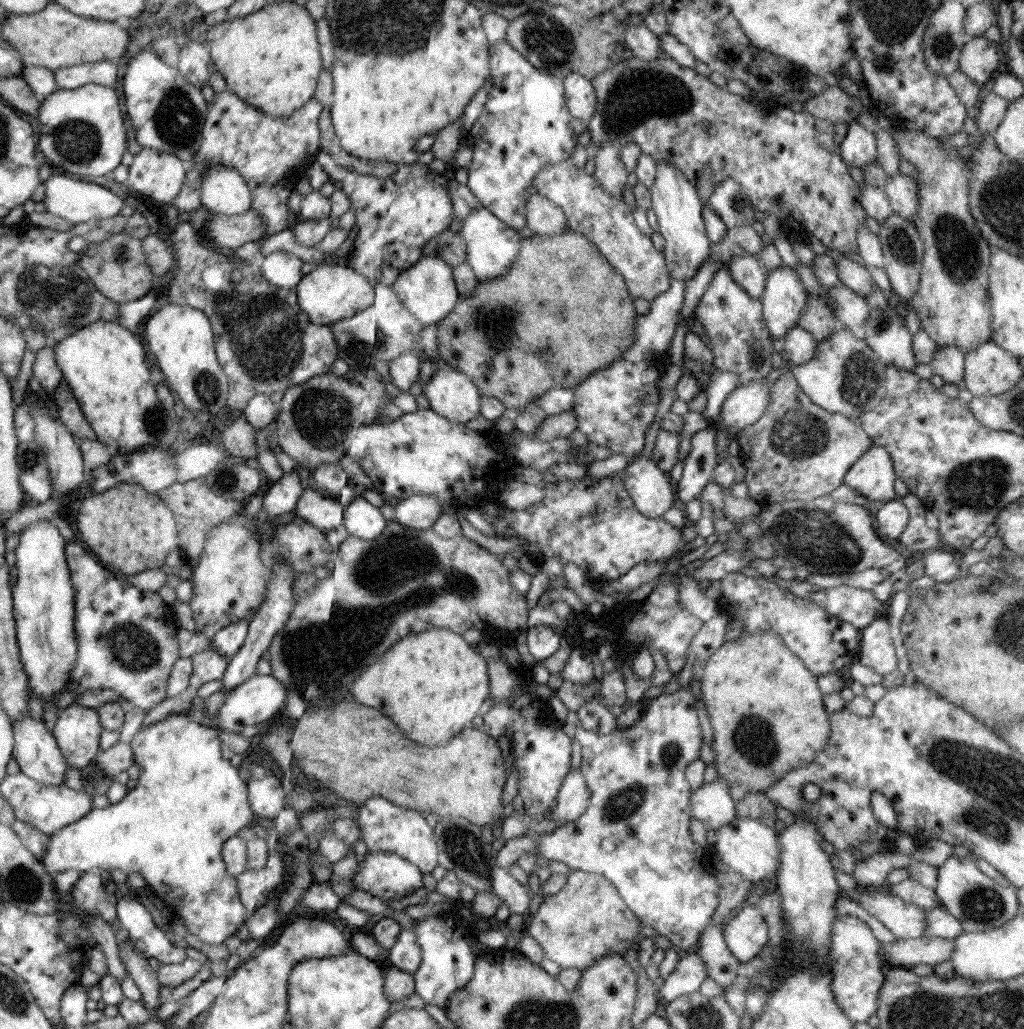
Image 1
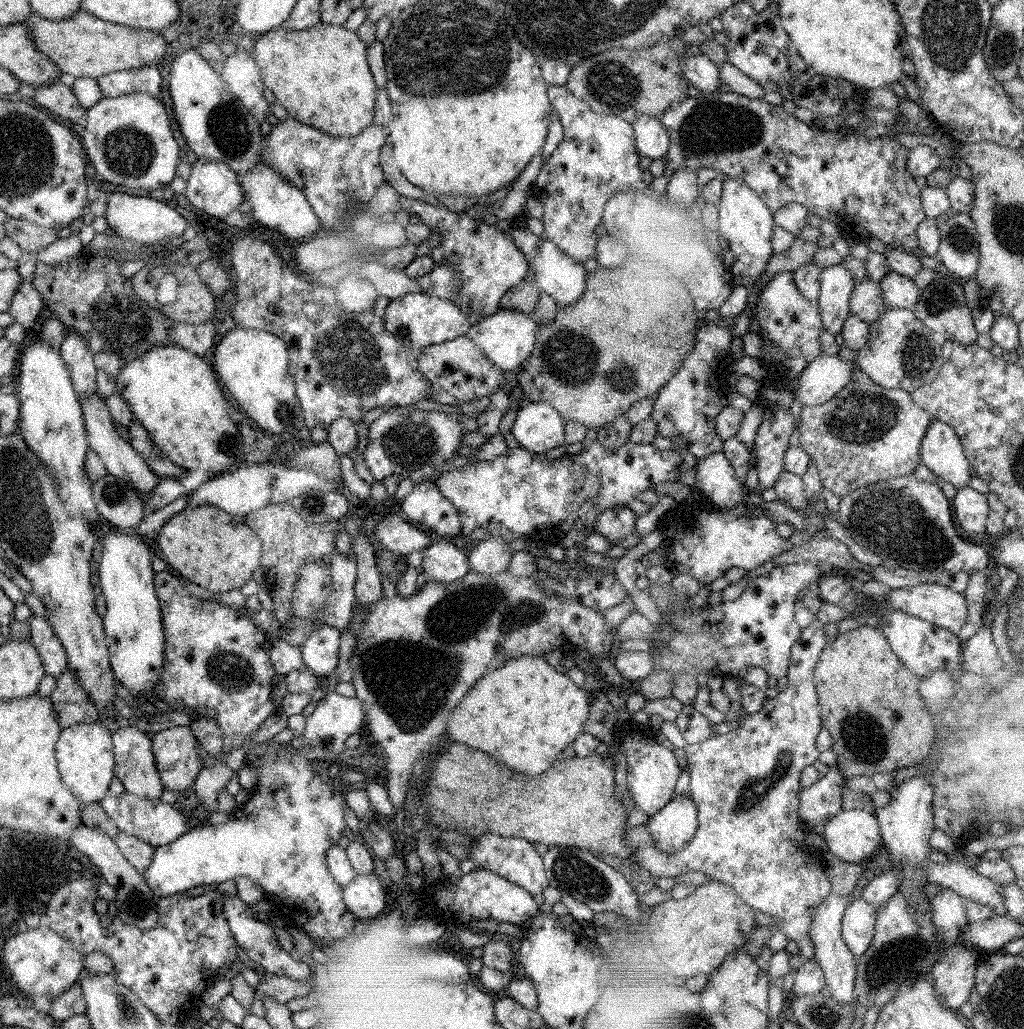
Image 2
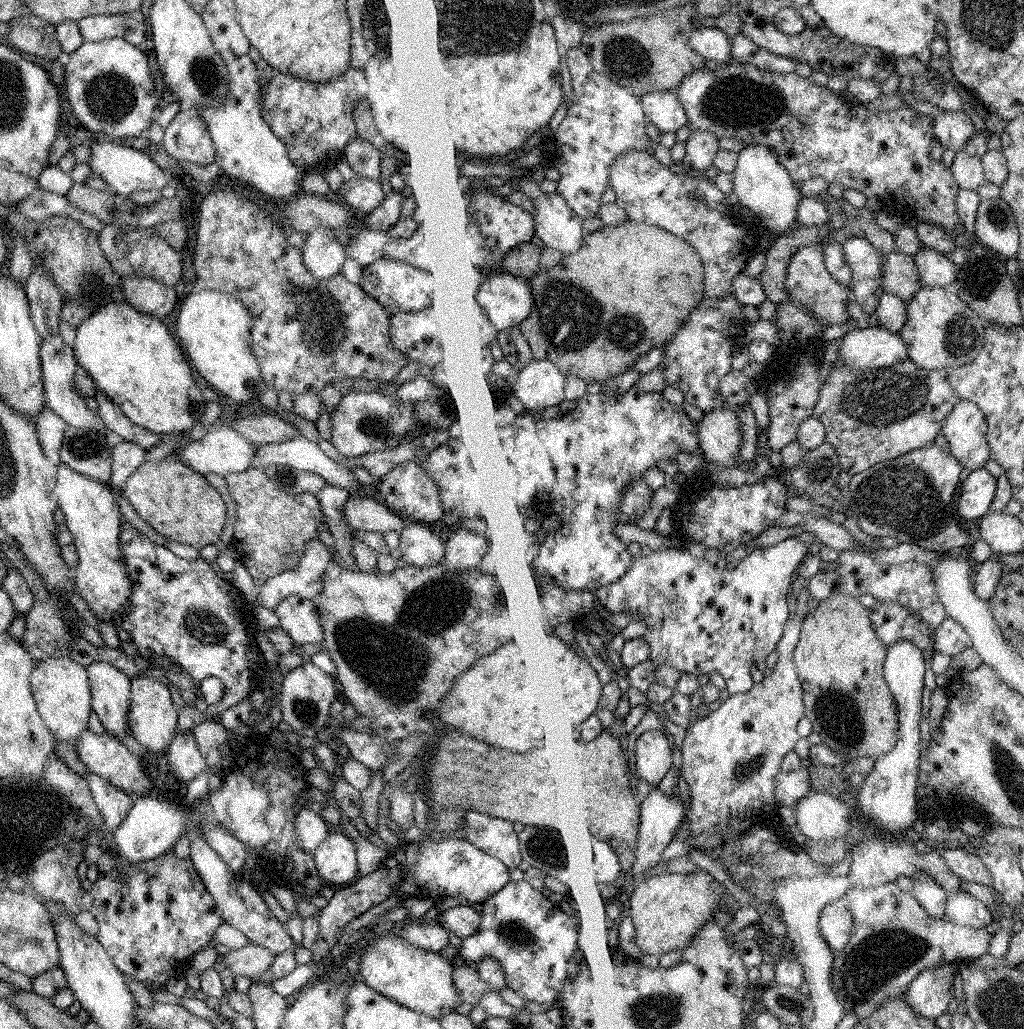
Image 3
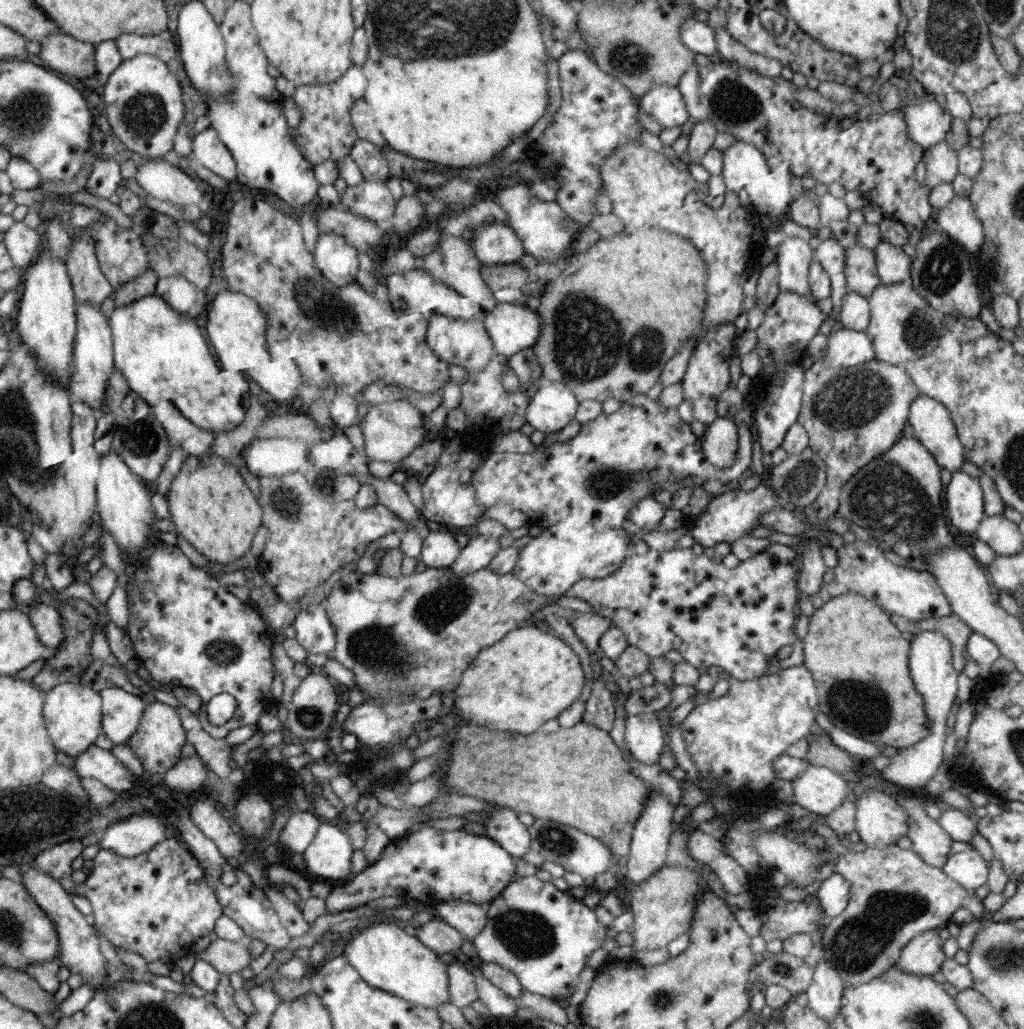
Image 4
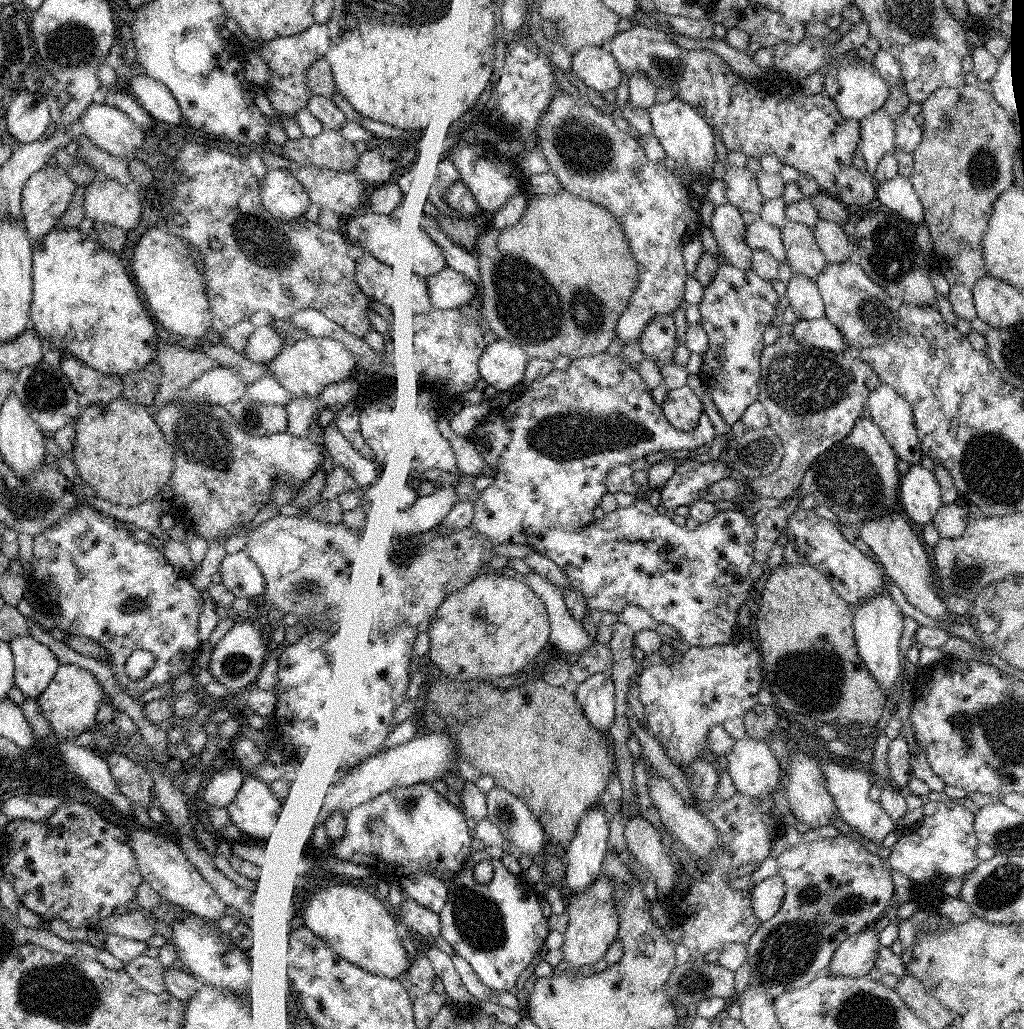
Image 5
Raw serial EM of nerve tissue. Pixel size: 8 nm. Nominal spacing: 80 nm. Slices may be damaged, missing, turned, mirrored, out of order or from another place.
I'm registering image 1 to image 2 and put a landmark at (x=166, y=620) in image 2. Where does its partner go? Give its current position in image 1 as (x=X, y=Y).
(x=76, y=598)

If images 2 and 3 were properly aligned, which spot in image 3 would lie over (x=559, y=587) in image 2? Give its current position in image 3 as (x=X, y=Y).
(x=568, y=564)

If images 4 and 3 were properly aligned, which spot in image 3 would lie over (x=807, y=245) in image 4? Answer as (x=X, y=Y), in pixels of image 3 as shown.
(x=819, y=242)

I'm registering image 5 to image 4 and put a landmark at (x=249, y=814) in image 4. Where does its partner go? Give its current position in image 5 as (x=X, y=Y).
(x=171, y=775)

